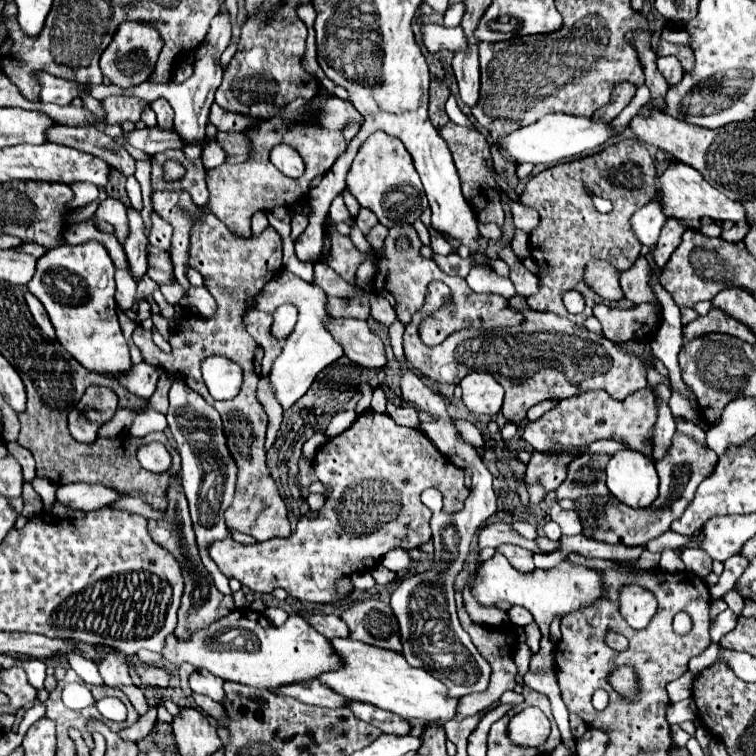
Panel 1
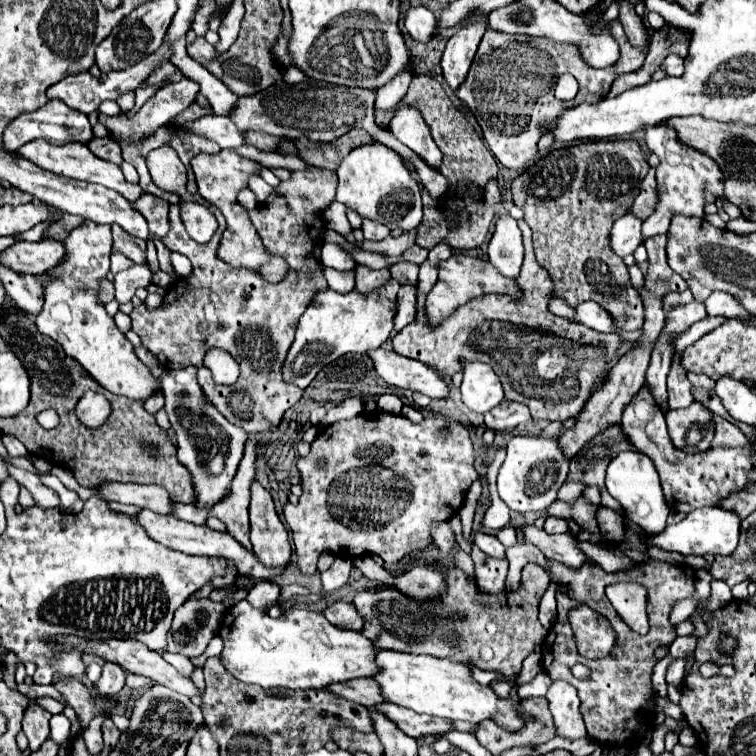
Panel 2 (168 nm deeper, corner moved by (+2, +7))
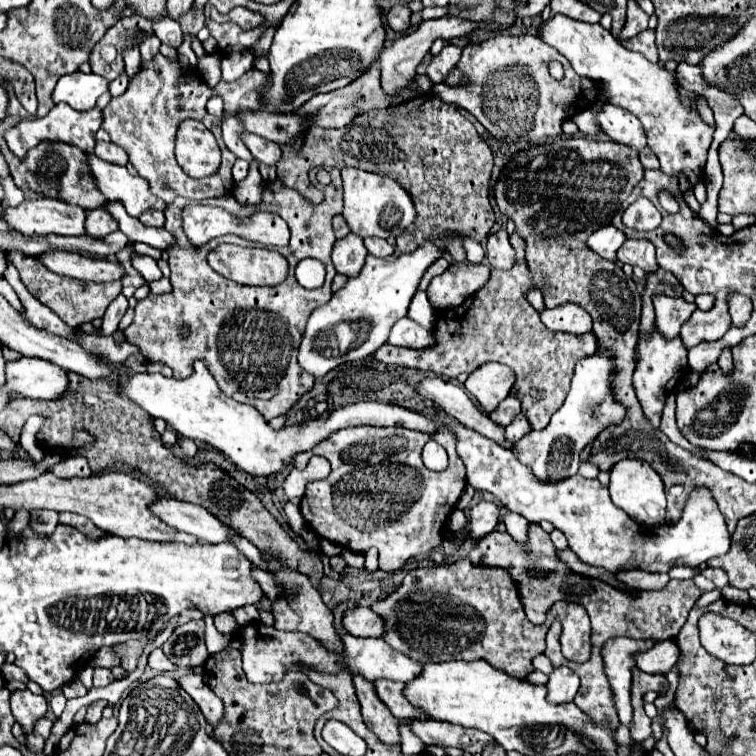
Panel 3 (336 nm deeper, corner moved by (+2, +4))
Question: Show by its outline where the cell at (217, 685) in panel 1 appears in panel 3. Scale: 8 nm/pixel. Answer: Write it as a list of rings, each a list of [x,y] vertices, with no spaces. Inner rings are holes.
[[[154,649],[148,657],[148,665],[156,671],[174,671],[174,663],[164,655],[162,649]]]

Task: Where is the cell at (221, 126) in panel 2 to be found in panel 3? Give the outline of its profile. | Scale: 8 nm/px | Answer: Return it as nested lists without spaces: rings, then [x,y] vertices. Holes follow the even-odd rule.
[[[242,133],[240,139],[248,147],[248,151],[254,155],[254,159],[258,159],[260,163],[274,165],[280,159],[280,147],[276,143],[268,143],[268,139],[252,133]]]

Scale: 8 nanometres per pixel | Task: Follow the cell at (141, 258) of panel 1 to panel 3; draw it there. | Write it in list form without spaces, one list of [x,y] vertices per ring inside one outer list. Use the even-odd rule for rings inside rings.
[[[120,293],[108,307],[108,311],[104,313],[104,323],[102,323],[102,335],[112,335],[118,329],[118,323],[122,319],[122,315],[128,309],[128,299]]]

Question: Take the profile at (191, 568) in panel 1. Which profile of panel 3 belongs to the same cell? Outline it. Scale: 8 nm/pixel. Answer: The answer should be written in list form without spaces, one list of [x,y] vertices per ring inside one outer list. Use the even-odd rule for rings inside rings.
[[[192,619],[180,625],[162,645],[162,649],[176,667],[202,665],[208,659],[208,649],[204,641],[204,619]]]

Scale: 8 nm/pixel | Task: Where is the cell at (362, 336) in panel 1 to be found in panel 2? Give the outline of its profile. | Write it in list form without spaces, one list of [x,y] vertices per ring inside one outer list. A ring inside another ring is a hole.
[[[384,348],[372,350],[368,356],[374,360],[378,376],[394,388],[420,392],[430,396],[432,400],[442,400],[450,396],[450,386],[444,382],[442,374],[424,366],[418,360],[402,358],[400,354]]]

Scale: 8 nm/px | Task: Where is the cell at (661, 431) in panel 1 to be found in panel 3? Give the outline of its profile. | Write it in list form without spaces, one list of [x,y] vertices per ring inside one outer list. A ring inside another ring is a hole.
[[[656,295],[654,309],[656,309],[658,331],[664,335],[664,339],[676,339],[680,335],[680,327],[690,319],[690,315],[698,307],[694,303],[686,303],[684,299]]]

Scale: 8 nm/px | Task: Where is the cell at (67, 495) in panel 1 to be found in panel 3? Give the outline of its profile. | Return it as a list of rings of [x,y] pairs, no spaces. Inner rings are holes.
[[[172,497],[156,499],[156,503],[152,503],[152,513],[170,527],[198,537],[202,543],[222,543],[230,531],[230,527],[220,523],[204,507]]]

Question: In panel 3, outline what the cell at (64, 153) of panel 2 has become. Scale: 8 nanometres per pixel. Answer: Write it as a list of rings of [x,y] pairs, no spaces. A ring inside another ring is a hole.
[[[86,155],[86,165],[100,193],[106,199],[120,199],[132,217],[146,209],[166,209],[166,203],[148,191],[148,183],[138,175],[132,177],[126,167],[106,163],[96,155]]]

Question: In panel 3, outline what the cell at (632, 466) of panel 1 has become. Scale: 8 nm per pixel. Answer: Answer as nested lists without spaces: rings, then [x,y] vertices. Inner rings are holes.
[[[622,459],[610,471],[610,497],[616,507],[624,509],[636,523],[644,527],[664,525],[666,511],[665,487],[660,475],[642,459]]]

